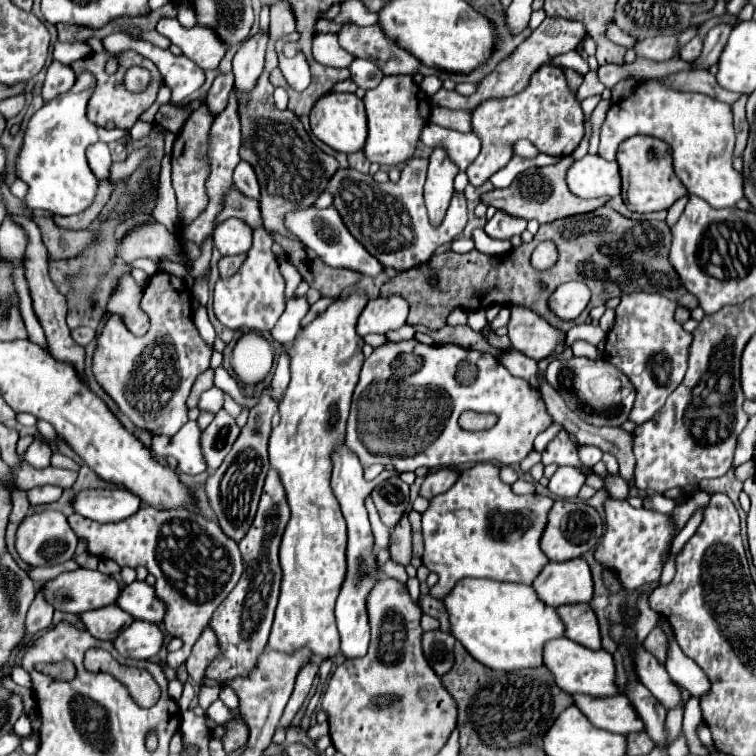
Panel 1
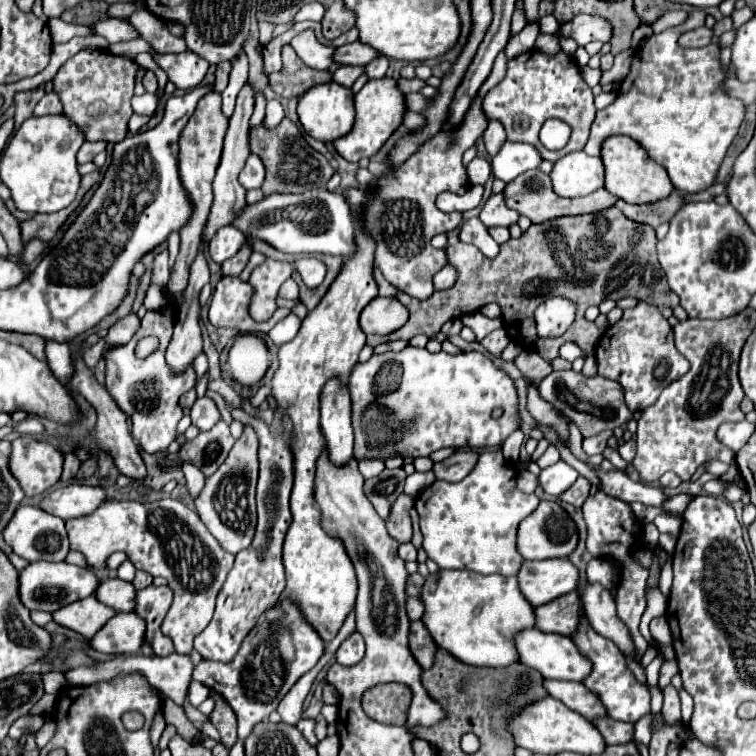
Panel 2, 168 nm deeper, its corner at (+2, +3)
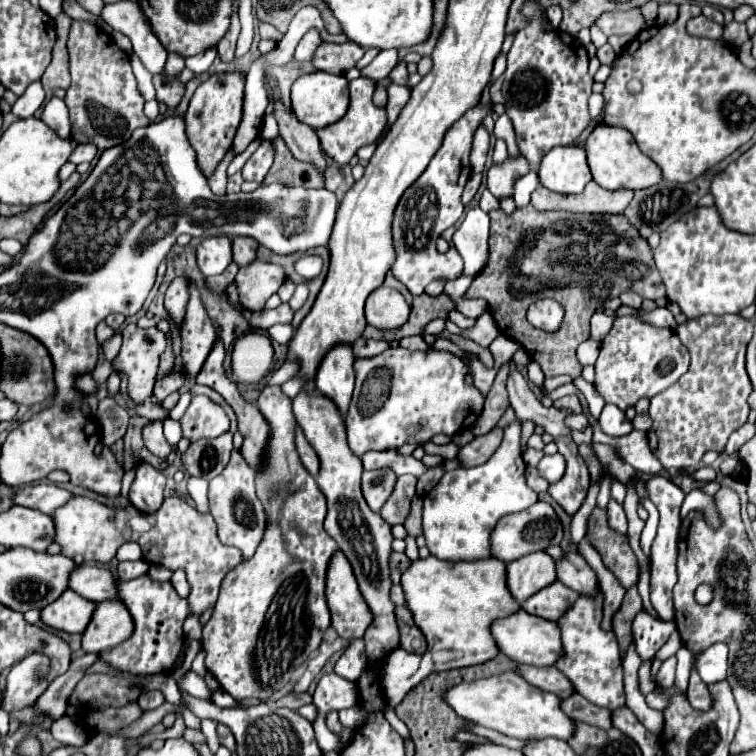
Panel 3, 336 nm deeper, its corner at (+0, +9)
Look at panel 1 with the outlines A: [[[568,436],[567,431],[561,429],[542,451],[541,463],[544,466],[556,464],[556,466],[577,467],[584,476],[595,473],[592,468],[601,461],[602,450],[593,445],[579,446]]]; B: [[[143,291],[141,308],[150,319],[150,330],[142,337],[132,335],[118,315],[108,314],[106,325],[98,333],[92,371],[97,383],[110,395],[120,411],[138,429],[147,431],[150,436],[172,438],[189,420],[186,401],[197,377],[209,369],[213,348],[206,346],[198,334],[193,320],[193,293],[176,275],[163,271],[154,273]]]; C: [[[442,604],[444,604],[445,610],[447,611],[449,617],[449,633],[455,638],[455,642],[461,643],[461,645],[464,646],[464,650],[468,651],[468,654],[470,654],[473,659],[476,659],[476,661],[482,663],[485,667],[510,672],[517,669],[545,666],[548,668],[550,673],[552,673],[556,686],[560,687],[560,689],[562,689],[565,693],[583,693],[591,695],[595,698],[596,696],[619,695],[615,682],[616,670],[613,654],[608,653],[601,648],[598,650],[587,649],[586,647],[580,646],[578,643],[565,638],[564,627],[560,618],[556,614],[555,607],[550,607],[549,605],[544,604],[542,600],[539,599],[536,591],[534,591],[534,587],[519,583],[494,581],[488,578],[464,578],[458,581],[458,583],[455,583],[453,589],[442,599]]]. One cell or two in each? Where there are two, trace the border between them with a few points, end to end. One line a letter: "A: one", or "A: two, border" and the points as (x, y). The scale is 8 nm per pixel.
A: two, border (579, 446), (579, 460), (591, 468)
B: one
C: two, border (563, 637), (551, 638), (541, 648), (543, 665)

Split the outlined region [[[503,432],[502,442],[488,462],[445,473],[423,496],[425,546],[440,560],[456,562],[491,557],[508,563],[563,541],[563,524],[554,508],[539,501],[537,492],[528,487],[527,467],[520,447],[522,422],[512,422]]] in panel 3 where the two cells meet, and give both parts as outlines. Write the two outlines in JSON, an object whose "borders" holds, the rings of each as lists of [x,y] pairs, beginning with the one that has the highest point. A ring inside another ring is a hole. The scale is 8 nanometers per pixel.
{"borders":[[[[522,422],[503,429],[502,442],[488,462],[473,468],[460,467],[445,473],[440,482],[423,496],[423,535],[430,554],[446,561],[471,561],[490,557],[492,529],[507,514],[527,510],[539,501],[528,487],[527,467],[522,458]]],[[[536,501],[527,510],[507,514],[500,518],[492,529],[490,538],[491,558],[504,563],[513,562],[526,554],[544,551],[549,546],[559,545],[563,541],[563,524],[556,516],[554,508],[543,501]]]]}

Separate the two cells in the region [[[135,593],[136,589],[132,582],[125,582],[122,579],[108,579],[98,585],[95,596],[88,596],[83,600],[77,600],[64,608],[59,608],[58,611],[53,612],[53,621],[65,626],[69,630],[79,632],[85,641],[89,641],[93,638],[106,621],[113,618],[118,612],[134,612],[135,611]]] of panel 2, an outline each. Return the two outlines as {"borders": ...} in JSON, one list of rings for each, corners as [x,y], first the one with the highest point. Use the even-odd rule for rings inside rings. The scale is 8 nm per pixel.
{"borders":[[[[108,579],[98,585],[95,597],[97,600],[110,607],[115,612],[134,612],[135,611],[136,589],[132,582],[125,582],[122,579]]],[[[88,596],[53,612],[53,621],[69,630],[79,632],[85,641],[89,641],[116,613],[114,609],[106,607],[95,596]]]]}

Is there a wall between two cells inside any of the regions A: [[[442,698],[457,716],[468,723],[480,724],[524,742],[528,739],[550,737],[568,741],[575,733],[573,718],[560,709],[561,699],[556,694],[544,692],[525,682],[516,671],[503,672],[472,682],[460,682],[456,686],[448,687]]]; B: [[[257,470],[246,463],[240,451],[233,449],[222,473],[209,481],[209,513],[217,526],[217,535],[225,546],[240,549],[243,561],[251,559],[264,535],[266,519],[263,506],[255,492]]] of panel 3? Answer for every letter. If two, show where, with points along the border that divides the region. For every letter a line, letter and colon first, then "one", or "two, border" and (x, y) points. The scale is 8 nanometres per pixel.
A: one
B: one

